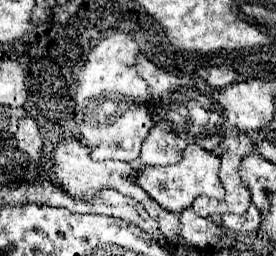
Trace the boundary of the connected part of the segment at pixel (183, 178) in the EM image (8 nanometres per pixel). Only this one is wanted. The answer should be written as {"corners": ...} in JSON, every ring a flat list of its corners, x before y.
{"corners":[[189,144,183,152,183,160,173,164,173,166,143,166,133,180,137,182,137,186,141,186,157,204,161,204,161,208,179,214,181,210,185,210,187,206,191,206,191,202,197,196,211,196,211,198,223,198,225,188,219,180,219,158,201,148,199,144]]}

